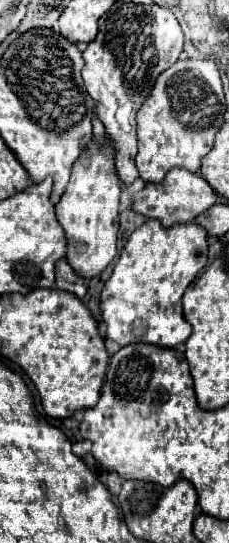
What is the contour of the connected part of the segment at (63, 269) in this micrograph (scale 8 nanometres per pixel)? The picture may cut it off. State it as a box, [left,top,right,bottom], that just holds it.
[57,259,89,299]

